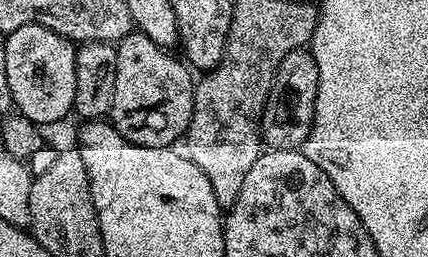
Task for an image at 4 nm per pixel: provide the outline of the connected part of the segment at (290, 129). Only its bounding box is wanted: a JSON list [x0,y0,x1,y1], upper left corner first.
[262,47,318,151]

